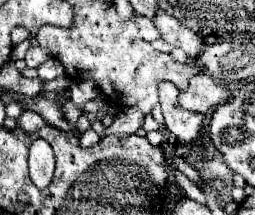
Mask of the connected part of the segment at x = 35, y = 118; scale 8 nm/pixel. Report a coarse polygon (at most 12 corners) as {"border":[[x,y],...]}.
{"border":[[22,112],[18,128],[34,134],[44,126],[50,126],[40,114]]}

